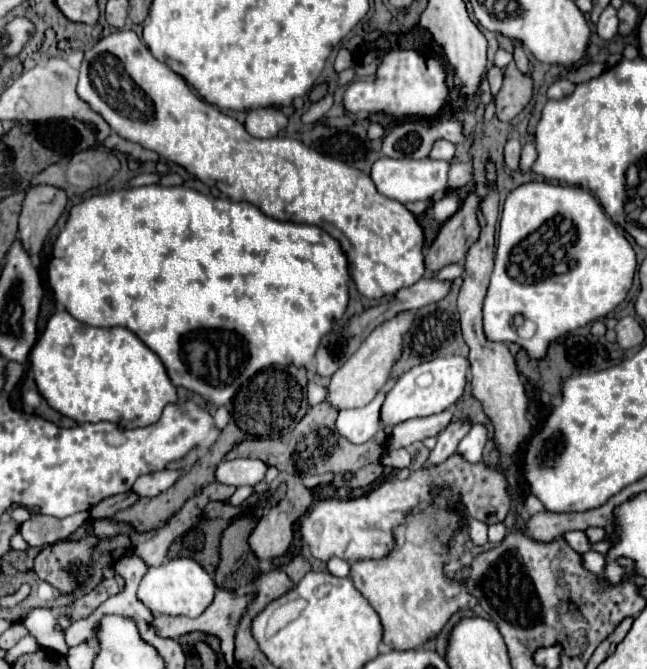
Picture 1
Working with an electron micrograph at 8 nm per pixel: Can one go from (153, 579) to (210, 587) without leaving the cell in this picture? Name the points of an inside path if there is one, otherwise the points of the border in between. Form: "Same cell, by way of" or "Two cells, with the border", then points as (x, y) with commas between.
Same cell, by way of (181, 591)

